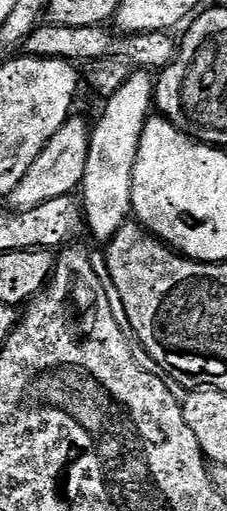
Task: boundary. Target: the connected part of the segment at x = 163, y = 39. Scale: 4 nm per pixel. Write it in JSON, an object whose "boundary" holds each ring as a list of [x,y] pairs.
{"boundary":[[[54,24],[38,25],[24,40],[21,48],[33,58],[61,58],[65,61],[86,62],[119,55],[147,70],[162,70],[173,62],[177,42],[166,31],[140,32],[113,36],[104,25],[93,27],[65,27]]]}

